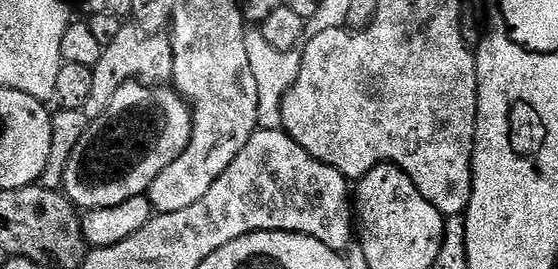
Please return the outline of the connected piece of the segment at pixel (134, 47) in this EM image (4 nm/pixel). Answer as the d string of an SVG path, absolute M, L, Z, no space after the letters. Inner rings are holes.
M124 25L112 41L103 50L100 61L92 69L92 93L86 98L84 108L87 116L102 114L106 104L116 93L118 87L131 81L166 81L172 76L172 45L169 38L162 33L147 33L137 26Z

